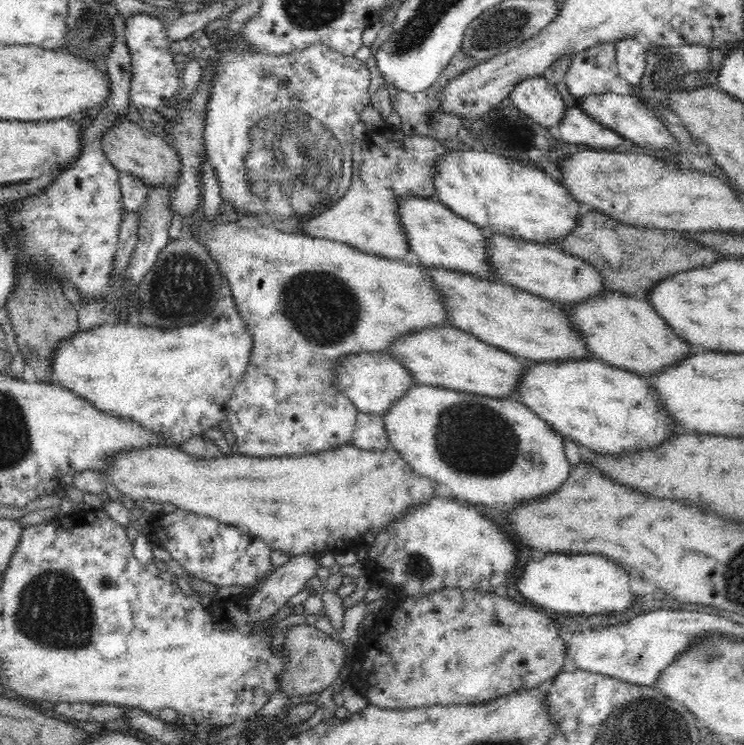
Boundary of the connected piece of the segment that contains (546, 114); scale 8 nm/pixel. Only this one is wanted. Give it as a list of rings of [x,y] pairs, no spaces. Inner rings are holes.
[[[544,76],[533,77],[520,82],[509,95],[510,100],[519,111],[528,115],[540,129],[546,128],[554,133],[556,127],[560,127],[565,118],[568,106],[564,102],[562,93],[557,90],[555,84],[550,83]]]

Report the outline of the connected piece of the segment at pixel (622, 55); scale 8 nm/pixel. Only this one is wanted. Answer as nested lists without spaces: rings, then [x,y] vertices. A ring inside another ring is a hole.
[[[635,37],[618,40],[616,44],[619,76],[632,87],[638,87],[646,68],[646,42]]]

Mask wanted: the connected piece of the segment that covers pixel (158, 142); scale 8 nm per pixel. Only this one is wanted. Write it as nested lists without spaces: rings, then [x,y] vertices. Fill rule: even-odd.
[[[136,116],[126,117],[108,132],[104,132],[102,151],[114,167],[137,176],[148,188],[176,187],[179,184],[182,161],[174,145],[166,138],[142,128]]]

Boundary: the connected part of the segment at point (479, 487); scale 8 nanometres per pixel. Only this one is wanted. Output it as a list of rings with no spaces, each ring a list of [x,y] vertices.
[[[417,383],[382,418],[390,446],[402,455],[406,464],[416,473],[434,479],[443,493],[464,504],[510,510],[522,502],[556,492],[573,469],[564,450],[565,436],[517,399],[492,398]]]

